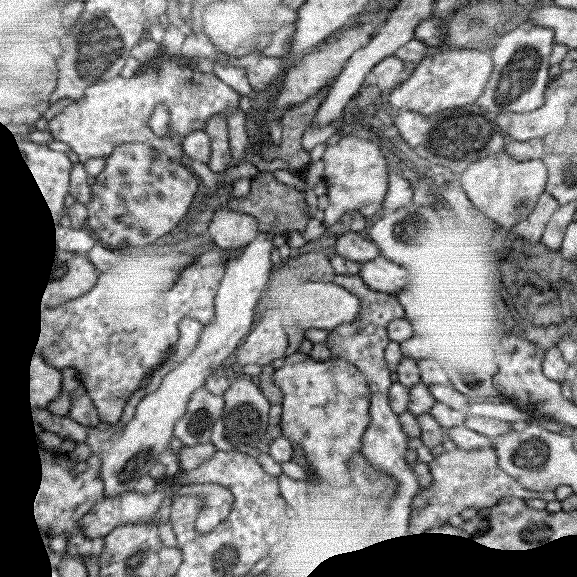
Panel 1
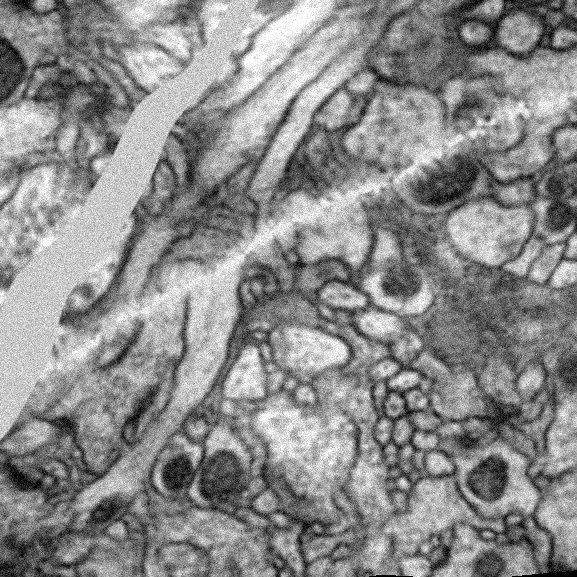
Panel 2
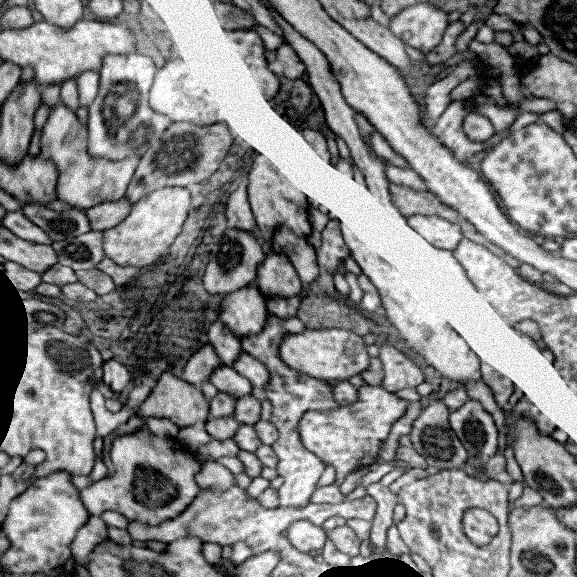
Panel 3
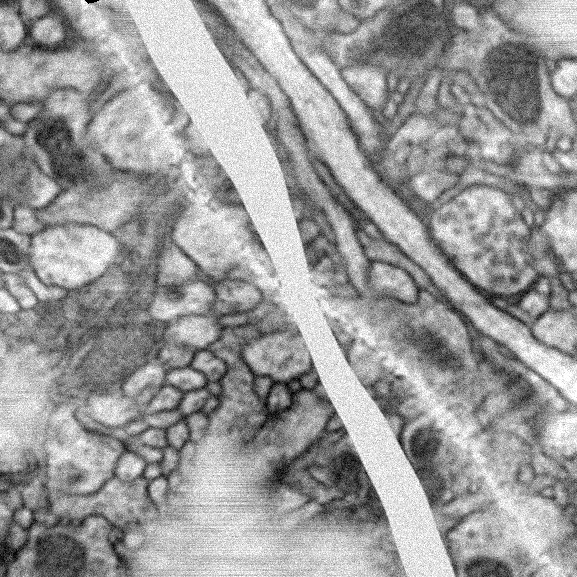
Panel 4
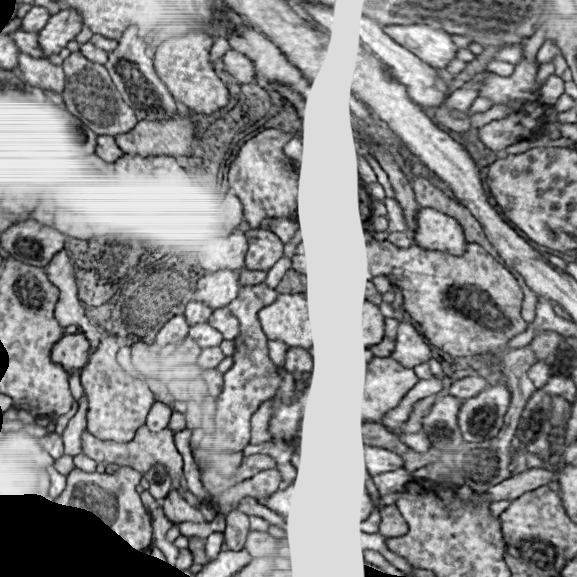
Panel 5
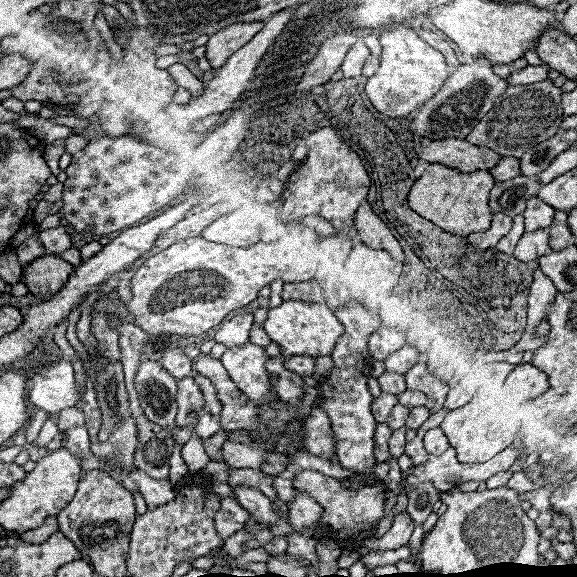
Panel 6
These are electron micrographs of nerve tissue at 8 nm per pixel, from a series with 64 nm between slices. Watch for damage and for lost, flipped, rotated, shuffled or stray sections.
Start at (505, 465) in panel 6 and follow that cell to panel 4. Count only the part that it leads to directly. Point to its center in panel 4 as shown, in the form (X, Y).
(119, 501)

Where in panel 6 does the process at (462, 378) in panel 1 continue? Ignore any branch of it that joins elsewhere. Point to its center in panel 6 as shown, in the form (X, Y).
(464, 391)

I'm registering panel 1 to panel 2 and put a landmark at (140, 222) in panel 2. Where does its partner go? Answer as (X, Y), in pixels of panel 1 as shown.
(200, 178)

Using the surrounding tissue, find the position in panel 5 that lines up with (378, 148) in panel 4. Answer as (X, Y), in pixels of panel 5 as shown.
(435, 96)

